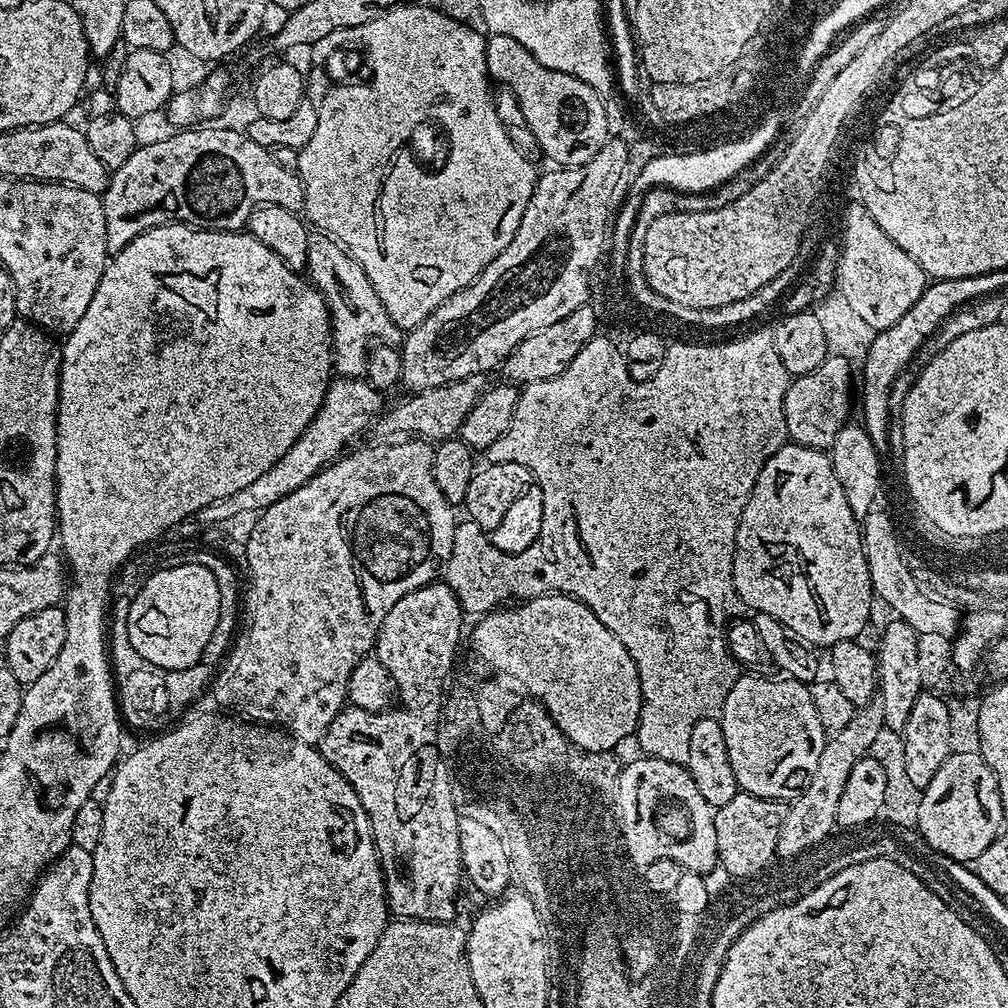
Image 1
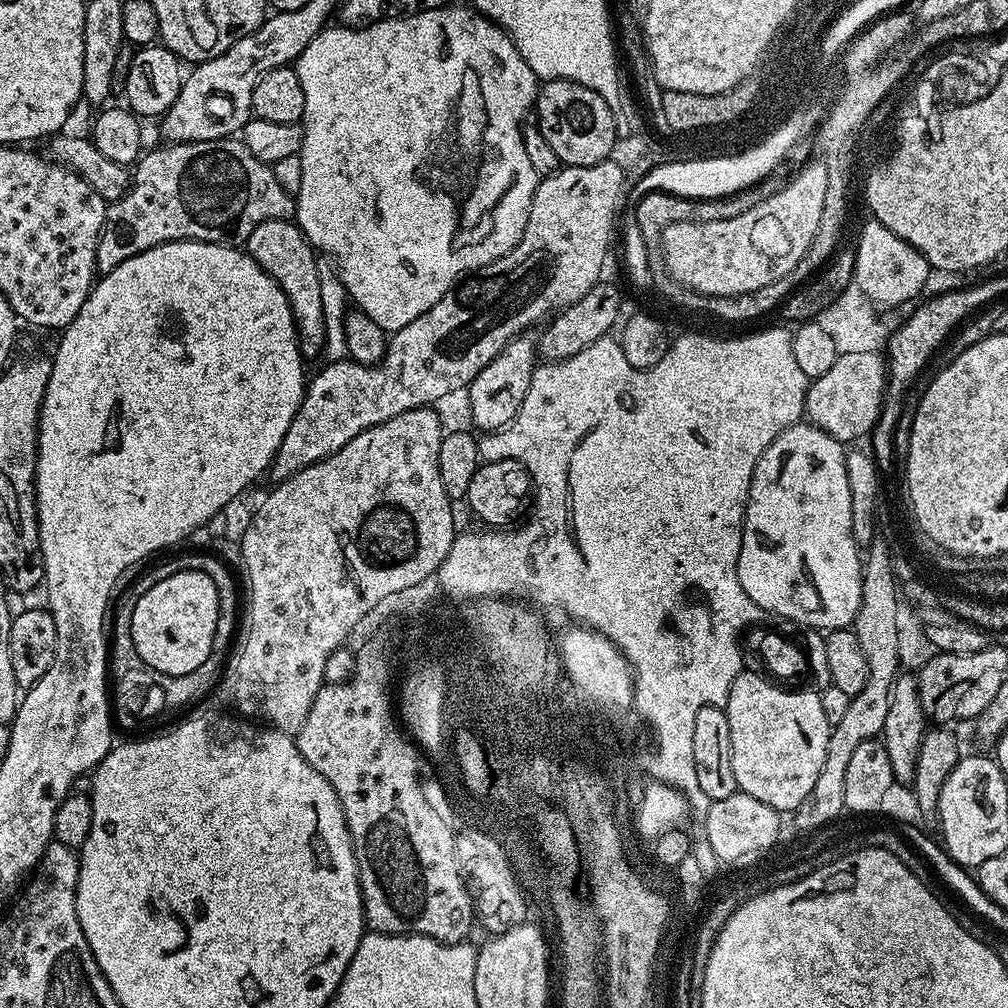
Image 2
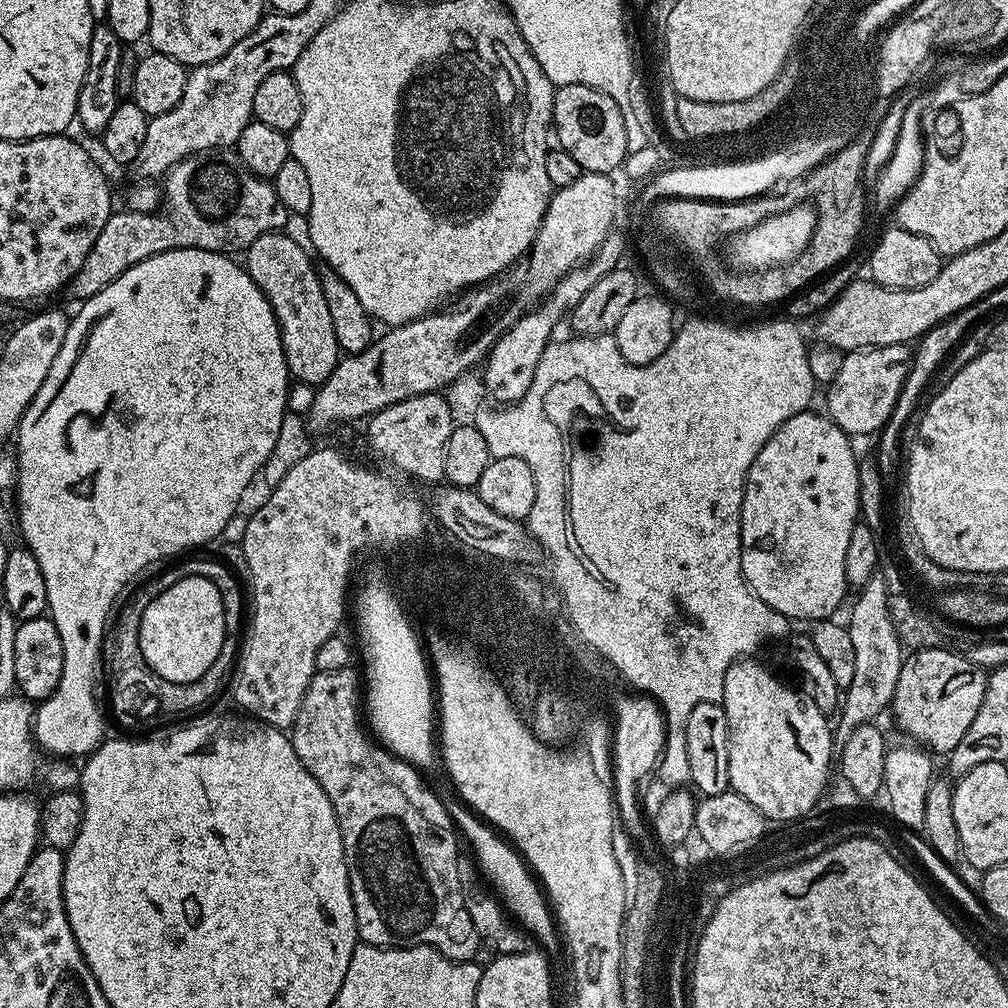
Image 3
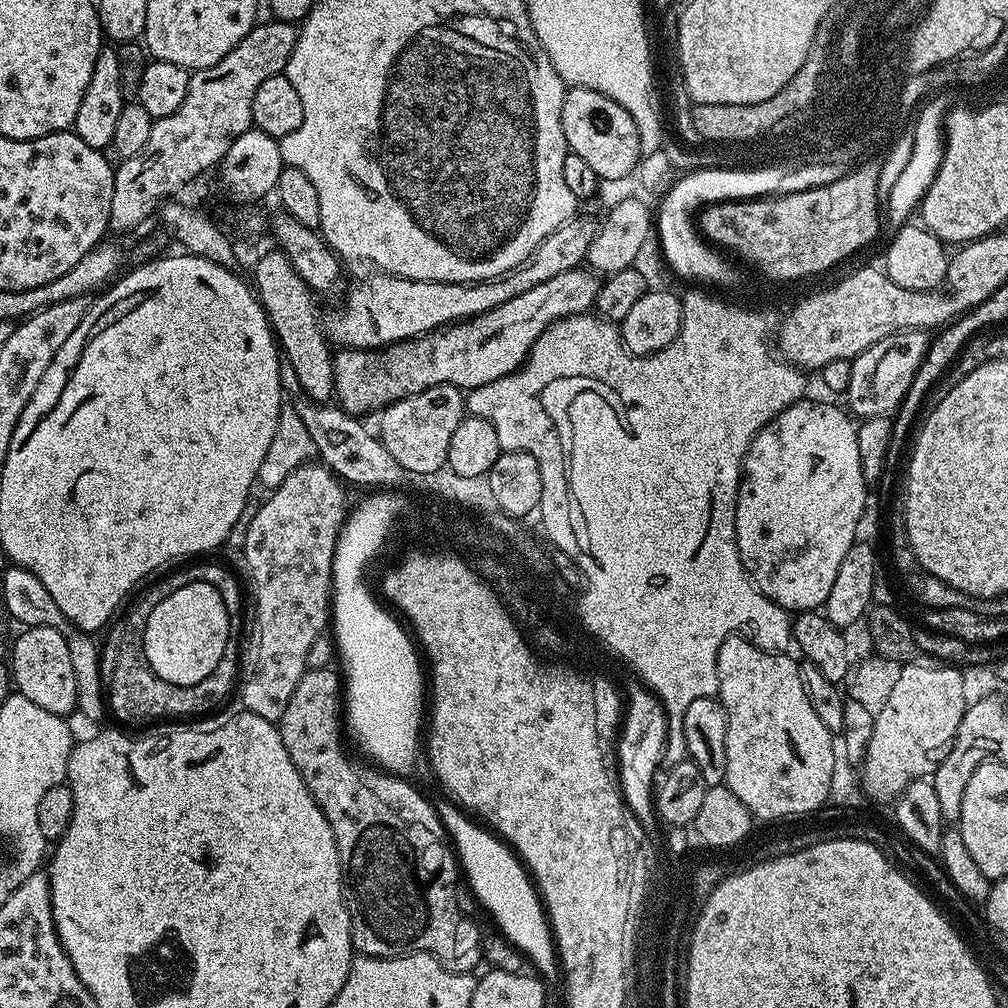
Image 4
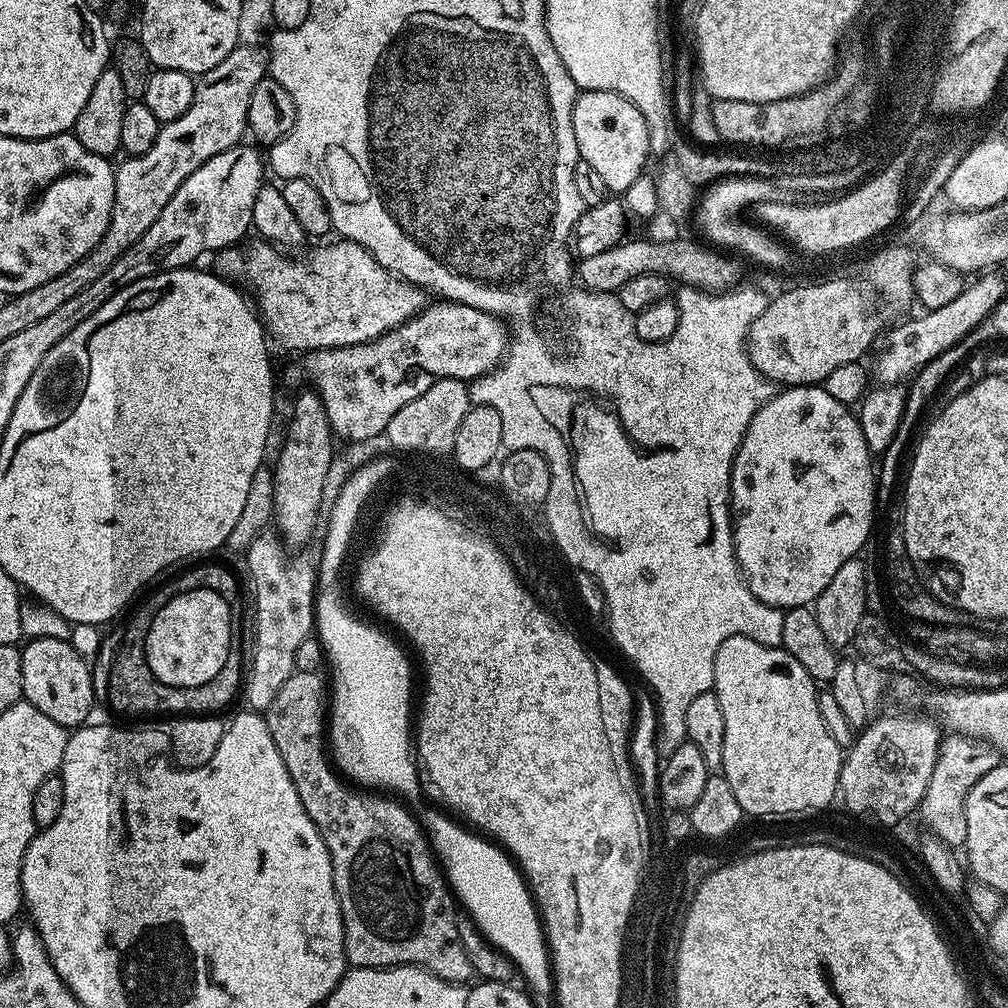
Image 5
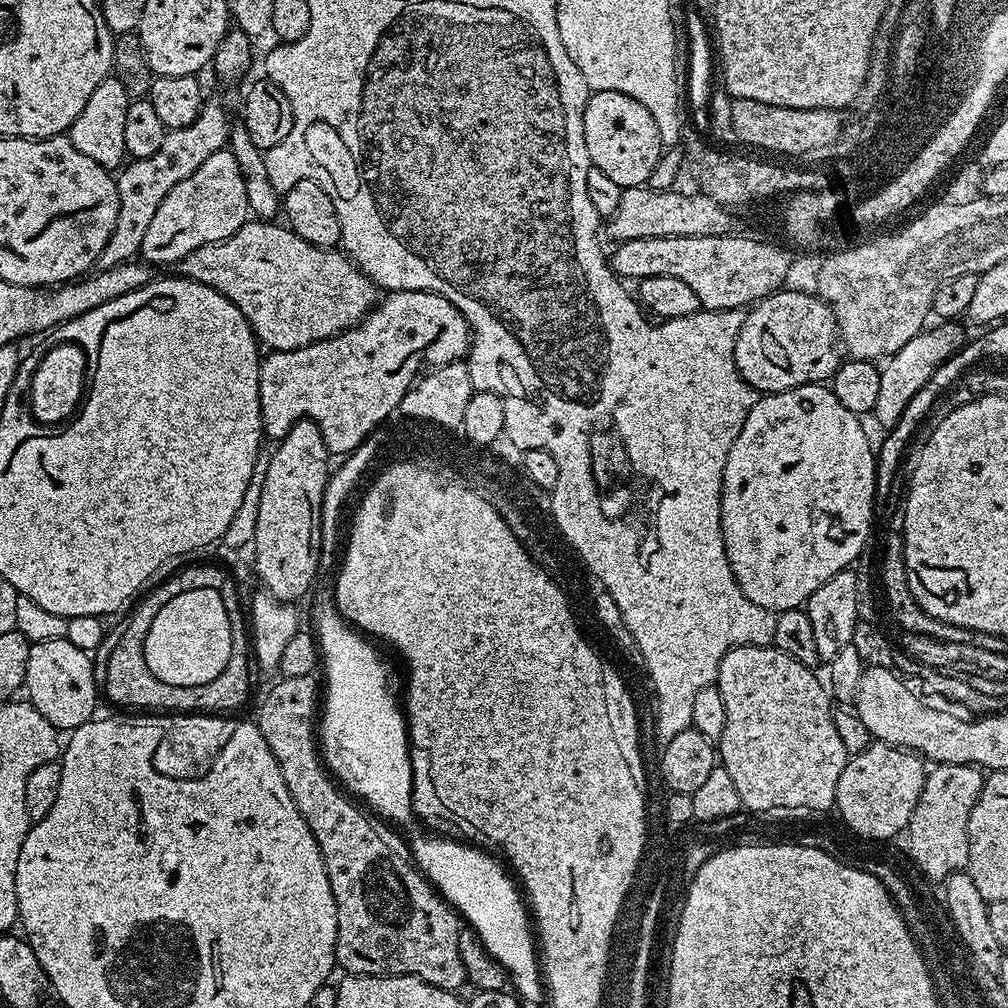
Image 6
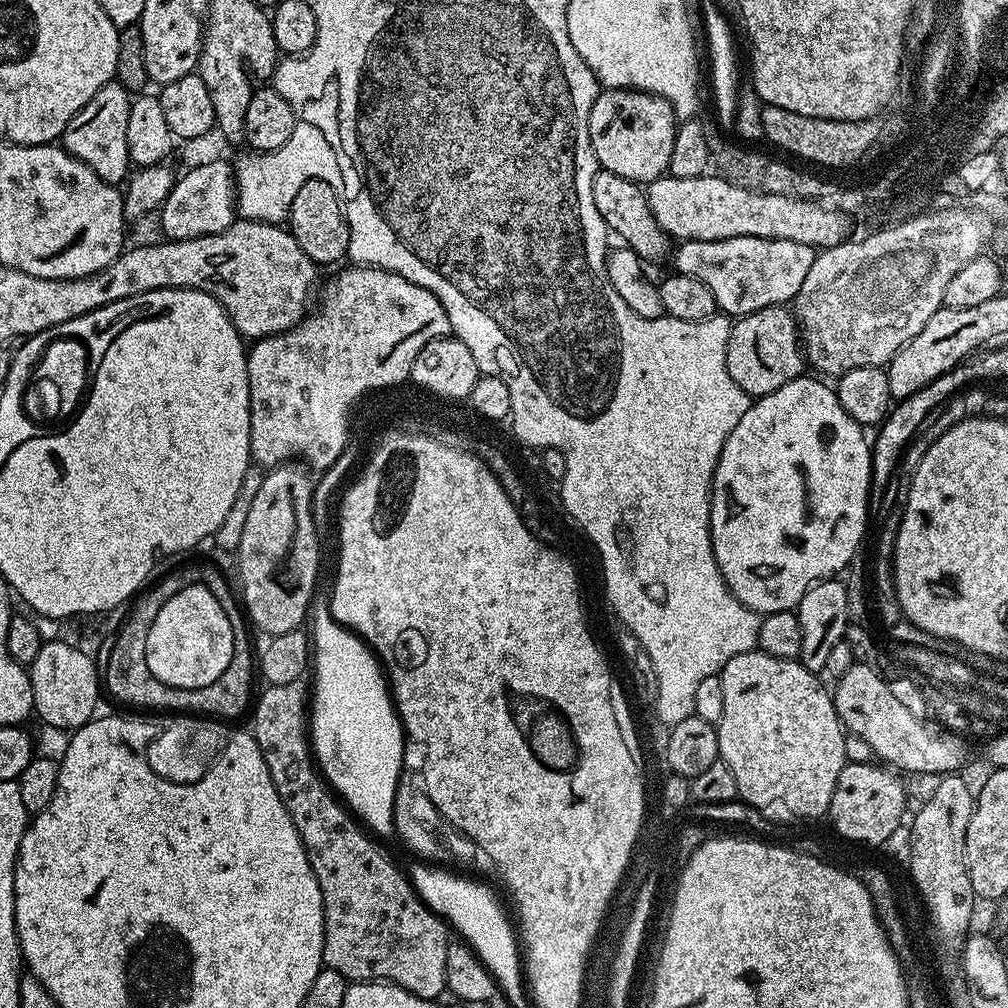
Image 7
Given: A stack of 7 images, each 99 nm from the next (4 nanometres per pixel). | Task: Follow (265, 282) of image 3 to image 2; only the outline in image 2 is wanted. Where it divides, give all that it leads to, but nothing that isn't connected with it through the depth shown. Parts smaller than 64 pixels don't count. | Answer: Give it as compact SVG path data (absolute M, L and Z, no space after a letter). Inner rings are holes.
M271 220L254 226L246 245L249 256L254 257L258 266L278 282L290 302L292 316L296 319L296 334L300 352L305 358L319 357L324 351L324 319L322 318L322 293L318 283L318 256L308 243L300 225L292 220Z

